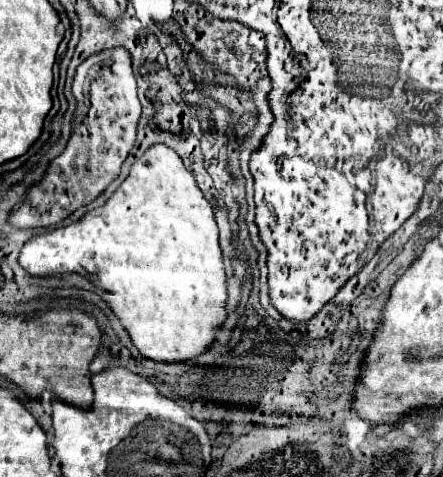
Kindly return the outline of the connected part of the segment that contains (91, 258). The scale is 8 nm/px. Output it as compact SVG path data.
M153 145L149 147L143 157L139 157L133 167L129 177L121 183L121 187L107 199L107 203L103 207L97 207L89 213L83 215L81 221L71 223L67 227L61 229L53 229L47 231L45 235L37 235L33 239L29 239L23 245L23 251L19 255L19 265L33 277L65 277L69 273L79 273L81 277L87 277L91 283L95 283L103 293L105 293L105 303L109 305L109 309L113 311L113 315L119 317L121 325L125 327L125 331L129 333L133 345L139 349L141 357L151 359L151 361L159 361L159 363L195 363L197 357L201 353L205 353L215 337L217 331L221 329L221 325L227 319L227 277L225 277L225 267L223 267L223 255L221 255L221 247L219 247L219 229L213 217L213 207L211 203L205 199L203 191L197 187L195 177L183 167L183 161L177 157L177 153L165 145Z

